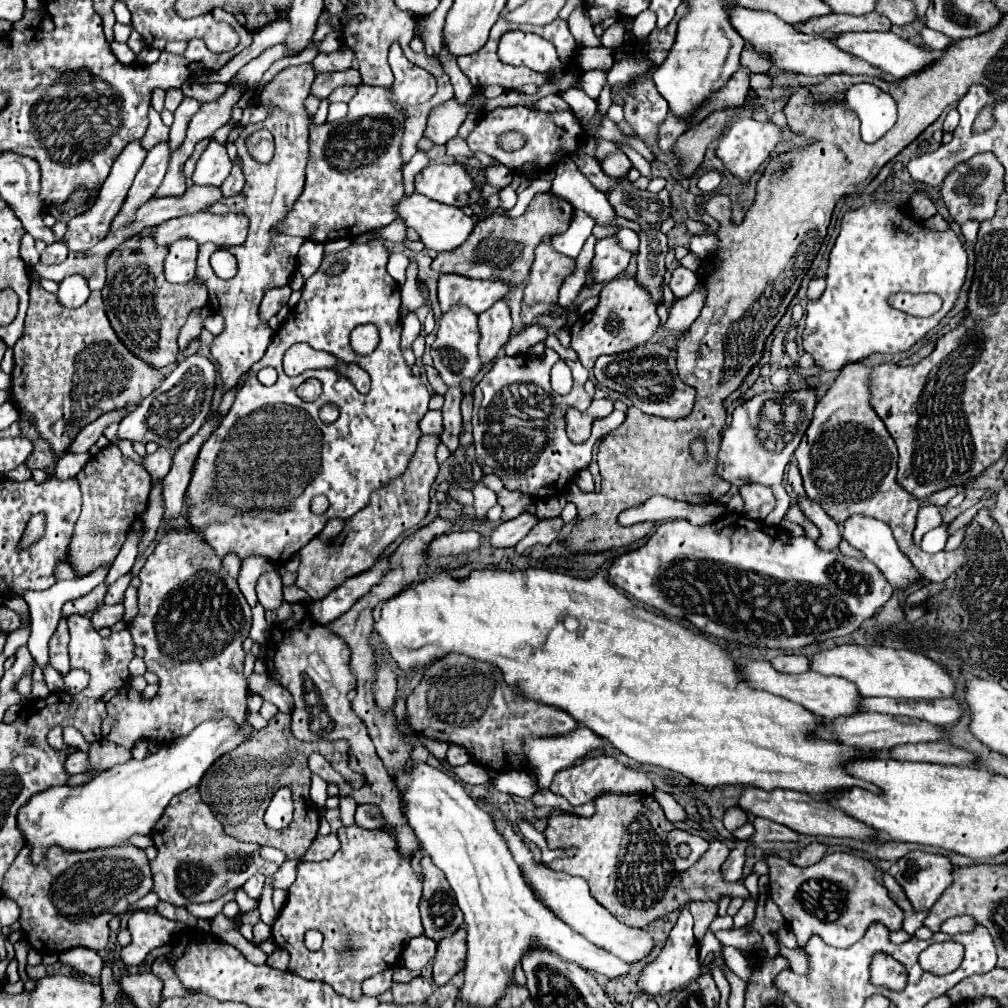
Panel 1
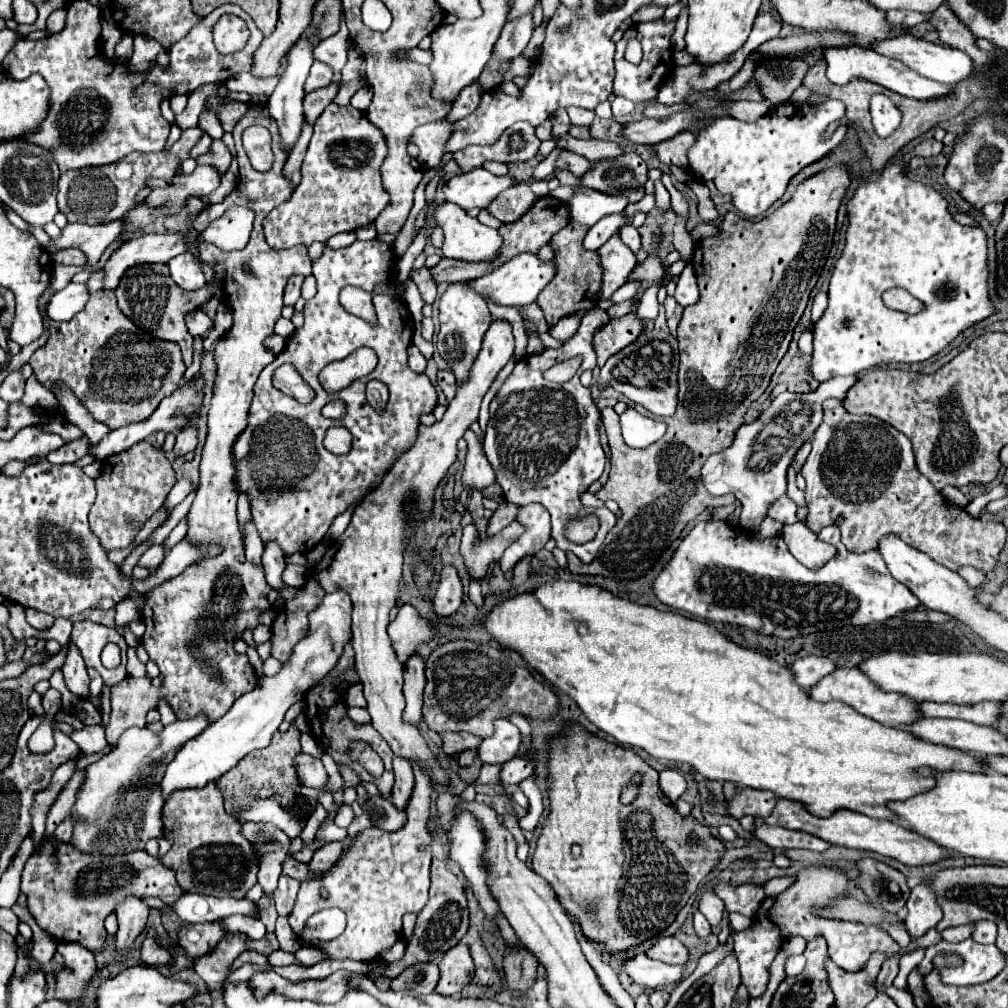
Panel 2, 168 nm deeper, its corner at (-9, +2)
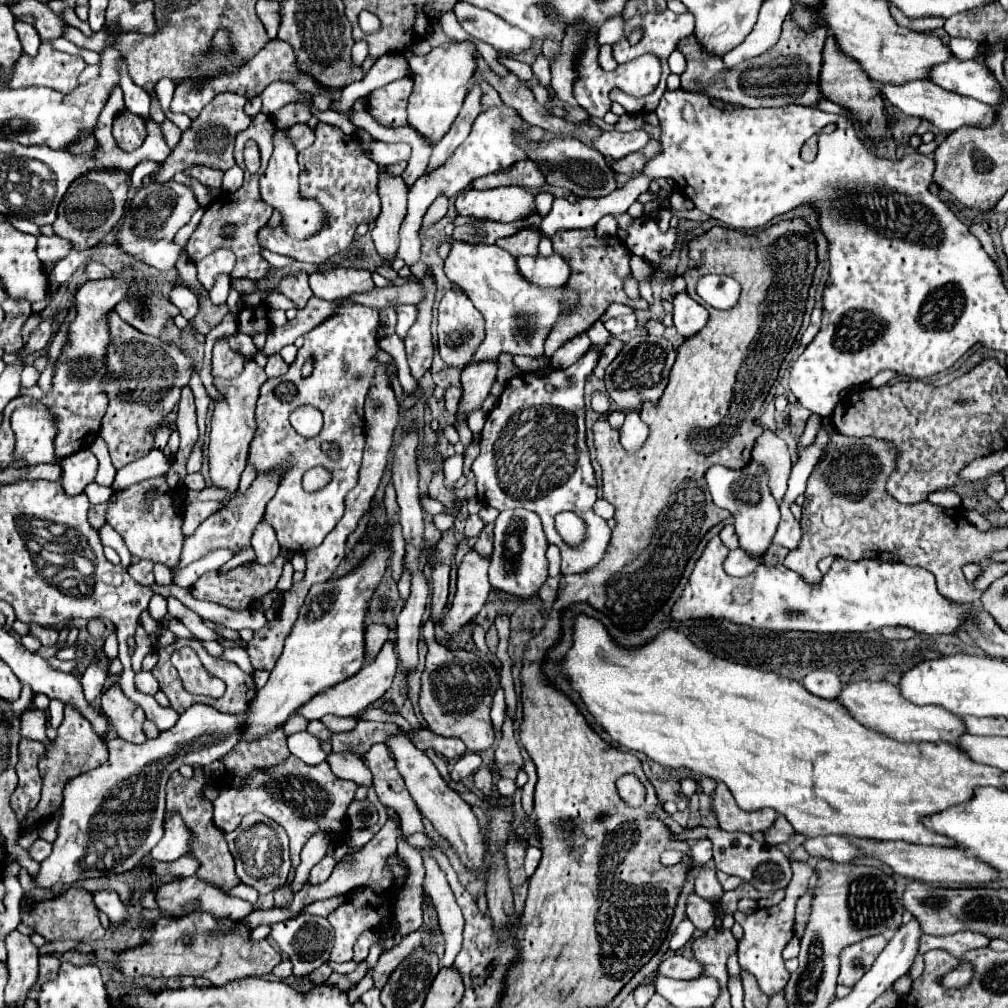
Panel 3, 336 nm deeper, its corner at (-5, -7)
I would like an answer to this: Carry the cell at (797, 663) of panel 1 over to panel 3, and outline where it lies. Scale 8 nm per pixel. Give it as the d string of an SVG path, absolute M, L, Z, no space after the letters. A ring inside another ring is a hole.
M814 670L810 672L804 680L802 680L804 688L818 696L818 698L826 698L826 700L836 700L838 694L842 692L842 682L834 672L828 670Z

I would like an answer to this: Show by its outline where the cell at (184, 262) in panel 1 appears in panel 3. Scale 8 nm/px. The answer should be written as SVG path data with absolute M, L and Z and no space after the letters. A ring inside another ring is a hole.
M172 286L172 292L170 292L170 300L174 306L180 308L180 314L186 318L186 320L194 320L194 316L198 314L198 298L194 296L192 290L184 288L184 286Z

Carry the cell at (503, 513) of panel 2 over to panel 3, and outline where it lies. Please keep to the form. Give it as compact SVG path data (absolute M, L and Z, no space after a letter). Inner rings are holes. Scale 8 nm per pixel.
M486 524L474 544L474 550L480 554L480 556L490 556L492 554L492 540L494 540L494 524Z

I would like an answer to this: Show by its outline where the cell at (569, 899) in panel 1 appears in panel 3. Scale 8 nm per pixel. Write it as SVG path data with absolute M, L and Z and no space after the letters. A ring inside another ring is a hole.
M670 956L658 966L658 974L676 980L694 980L702 976L702 962L684 956Z

